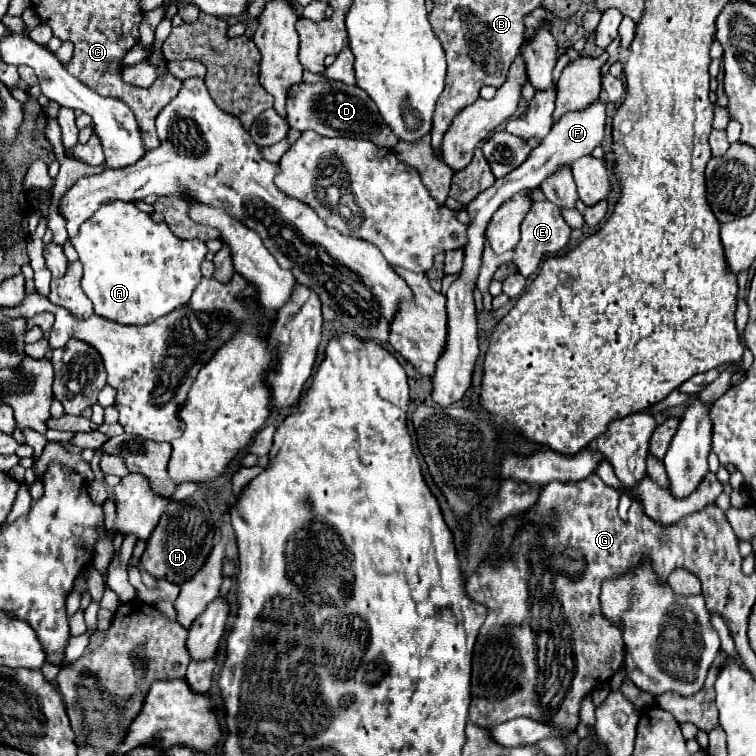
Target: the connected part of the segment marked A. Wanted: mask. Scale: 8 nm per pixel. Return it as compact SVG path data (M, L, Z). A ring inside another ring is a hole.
M108 203L100 207L84 225L78 237L72 239L84 265L82 289L94 303L94 313L124 325L148 325L170 311L182 307L190 301L196 285L202 281L200 265L208 253L204 241L200 239L180 239L166 223L154 223L148 213L136 209L134 203Z

